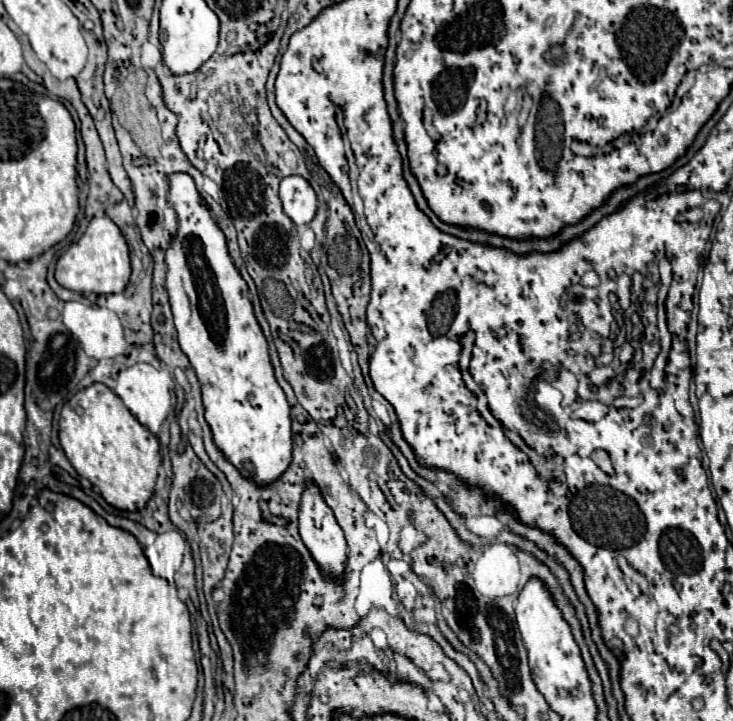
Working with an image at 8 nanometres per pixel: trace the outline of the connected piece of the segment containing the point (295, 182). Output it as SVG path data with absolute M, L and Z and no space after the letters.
M285 177L279 187L279 197L295 225L309 225L313 221L317 213L317 195L303 177Z

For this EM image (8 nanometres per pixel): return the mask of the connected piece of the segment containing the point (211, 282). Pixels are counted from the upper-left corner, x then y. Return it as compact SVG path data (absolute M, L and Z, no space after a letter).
M187 173L167 175L167 185L169 185L169 201L177 213L179 227L165 251L165 265L167 265L165 287L169 293L171 311L179 333L179 345L183 353L189 357L197 373L197 379L201 383L205 419L213 431L217 447L241 471L241 475L253 479L259 485L267 485L279 479L291 461L289 403L275 379L273 365L269 359L267 339L255 319L247 283L227 251L227 241L221 227L211 217L211 211L205 205L203 197L199 195L191 175Z

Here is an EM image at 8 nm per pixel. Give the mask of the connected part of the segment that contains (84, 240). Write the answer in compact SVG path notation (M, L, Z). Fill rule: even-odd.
M109 217L91 219L85 235L59 257L57 269L55 269L57 283L81 295L123 293L129 281L129 275L131 275L131 263L129 263L129 249L127 249L125 237Z

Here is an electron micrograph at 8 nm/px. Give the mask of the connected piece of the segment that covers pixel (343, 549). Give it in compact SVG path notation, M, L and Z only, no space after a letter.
M309 481L305 485L305 491L301 495L301 503L299 503L299 533L301 533L303 543L311 551L313 559L317 561L317 565L323 569L323 573L327 577L333 577L333 579L341 581L343 569L345 569L345 559L347 559L347 541L343 537L343 531L341 531L331 507L325 503L319 487L313 481Z

